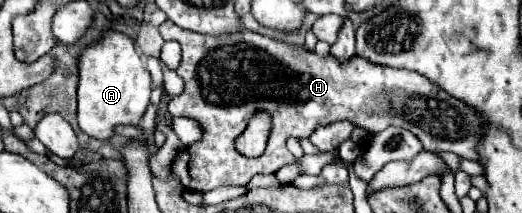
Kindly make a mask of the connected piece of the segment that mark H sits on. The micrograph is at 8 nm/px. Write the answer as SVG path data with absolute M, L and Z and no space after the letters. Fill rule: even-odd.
M166 20L160 24L160 36L164 40L176 40L182 46L182 62L176 74L184 80L184 92L168 102L168 112L172 116L188 116L202 124L204 138L202 142L180 150L172 162L172 170L180 176L180 182L186 190L208 192L218 186L246 186L256 174L276 174L284 164L294 162L296 158L288 152L286 140L290 136L308 138L318 126L332 122L348 120L370 132L380 132L388 126L400 126L410 130L426 150L444 150L454 152L462 158L478 162L478 140L482 138L482 118L470 110L470 106L454 100L454 96L442 92L436 84L430 84L426 76L418 72L406 72L398 68L386 68L378 64L368 64L360 56L354 56L346 64L338 64L332 56L320 58L306 48L294 48L274 38L260 36L256 32L236 32L232 36L206 36L190 30L178 28L174 22ZM254 112L268 112L272 116L272 128L266 152L260 158L246 158L234 152L234 140L246 130Z

